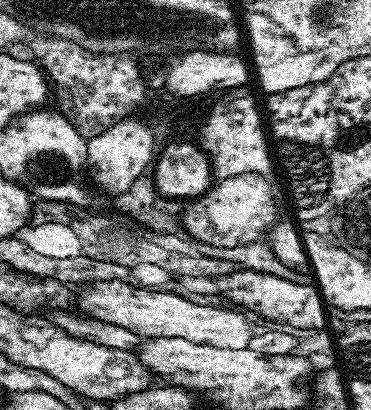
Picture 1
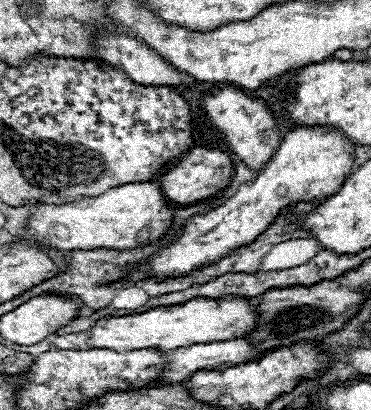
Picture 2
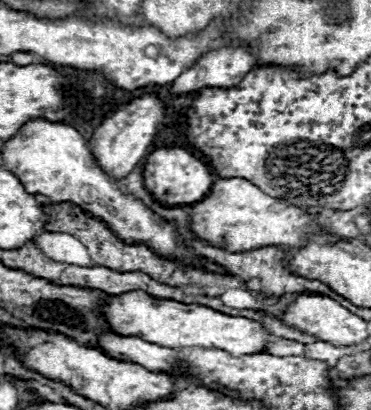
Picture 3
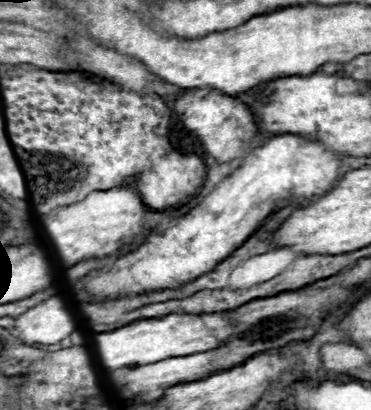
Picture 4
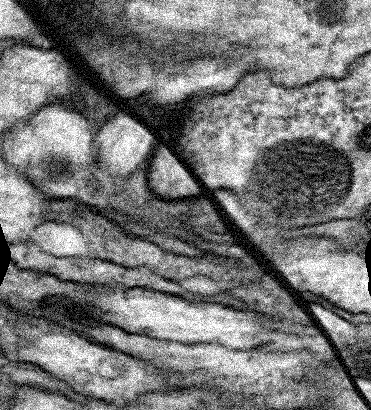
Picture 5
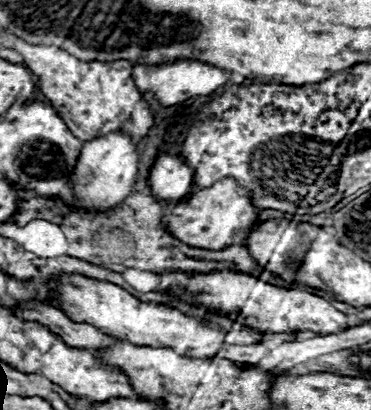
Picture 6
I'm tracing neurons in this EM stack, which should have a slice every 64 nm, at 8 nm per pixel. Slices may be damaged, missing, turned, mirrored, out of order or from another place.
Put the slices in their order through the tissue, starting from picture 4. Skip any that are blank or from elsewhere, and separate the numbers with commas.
4, 2, 3, 5, 1, 6

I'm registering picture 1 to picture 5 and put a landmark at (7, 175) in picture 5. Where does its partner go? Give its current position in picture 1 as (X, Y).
(4, 178)

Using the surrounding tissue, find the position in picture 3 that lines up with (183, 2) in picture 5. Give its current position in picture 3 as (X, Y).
(191, 0)

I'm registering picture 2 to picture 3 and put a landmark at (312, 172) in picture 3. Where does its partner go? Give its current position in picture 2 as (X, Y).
(57, 170)

